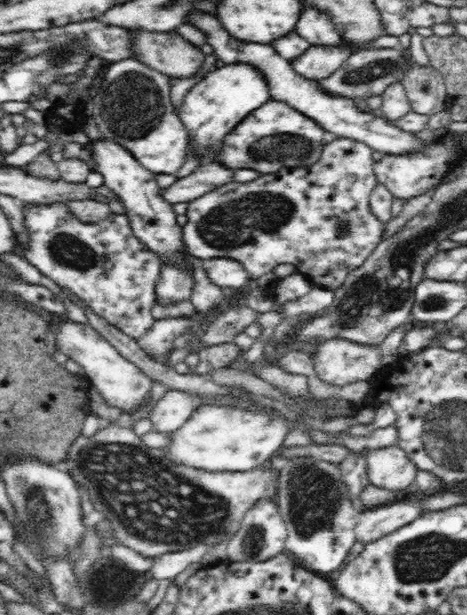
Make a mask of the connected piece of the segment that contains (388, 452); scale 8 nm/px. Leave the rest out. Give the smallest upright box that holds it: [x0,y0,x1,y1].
[365,445,419,491]

